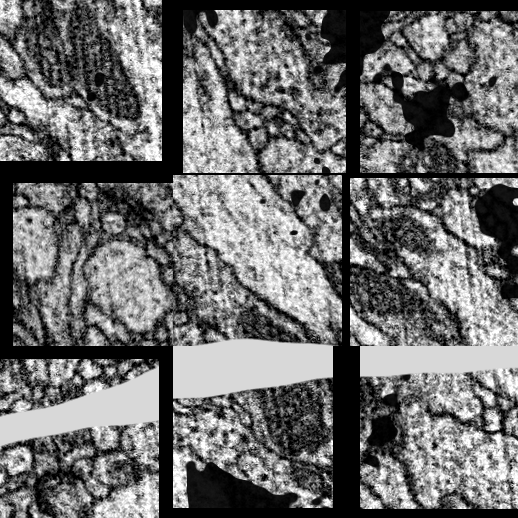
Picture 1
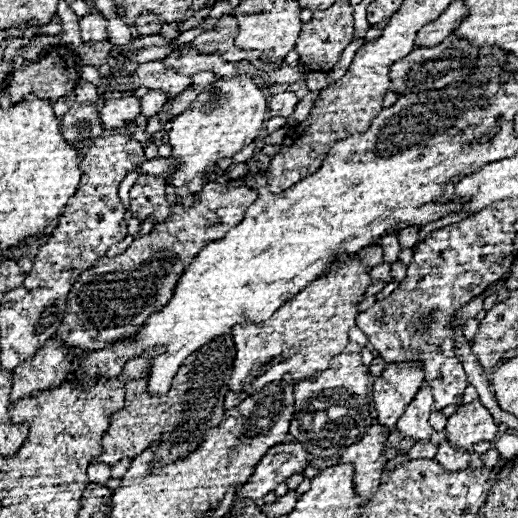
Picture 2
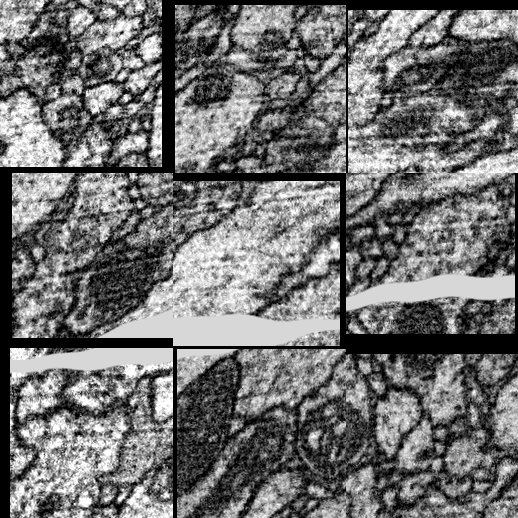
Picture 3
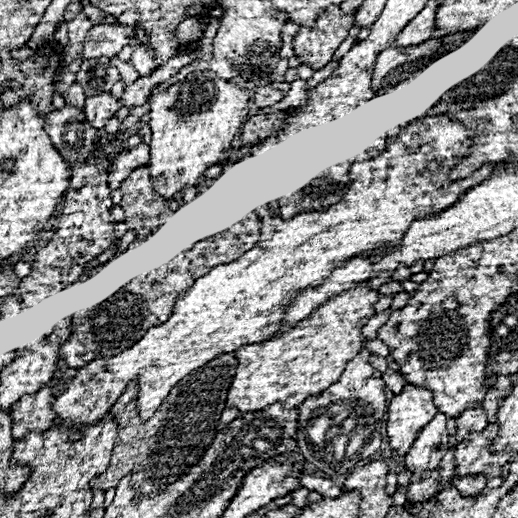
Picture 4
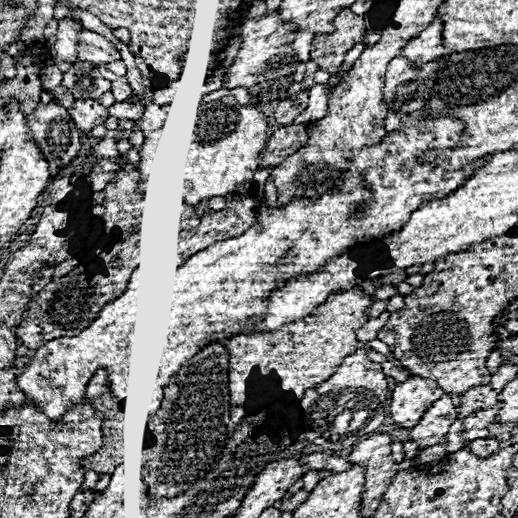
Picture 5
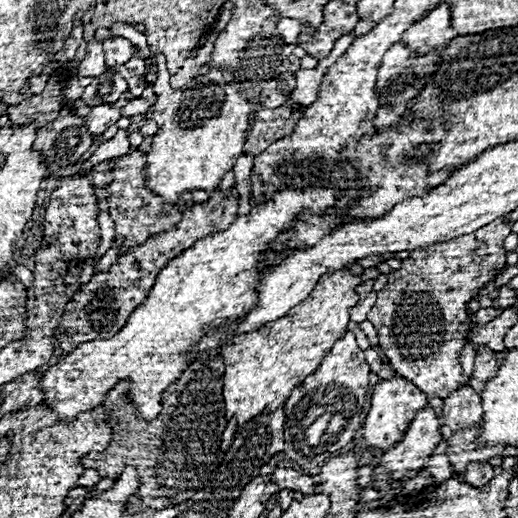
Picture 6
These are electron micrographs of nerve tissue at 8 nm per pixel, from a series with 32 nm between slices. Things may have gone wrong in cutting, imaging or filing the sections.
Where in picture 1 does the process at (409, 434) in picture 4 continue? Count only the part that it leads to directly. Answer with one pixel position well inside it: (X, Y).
(394, 113)

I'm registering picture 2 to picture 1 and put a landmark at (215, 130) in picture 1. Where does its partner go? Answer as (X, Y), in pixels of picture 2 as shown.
(383, 212)

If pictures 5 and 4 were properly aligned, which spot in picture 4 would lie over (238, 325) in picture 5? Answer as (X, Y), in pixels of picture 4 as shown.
(248, 337)

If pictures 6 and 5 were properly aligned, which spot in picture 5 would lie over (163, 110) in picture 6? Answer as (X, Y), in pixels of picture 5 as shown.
(149, 121)

